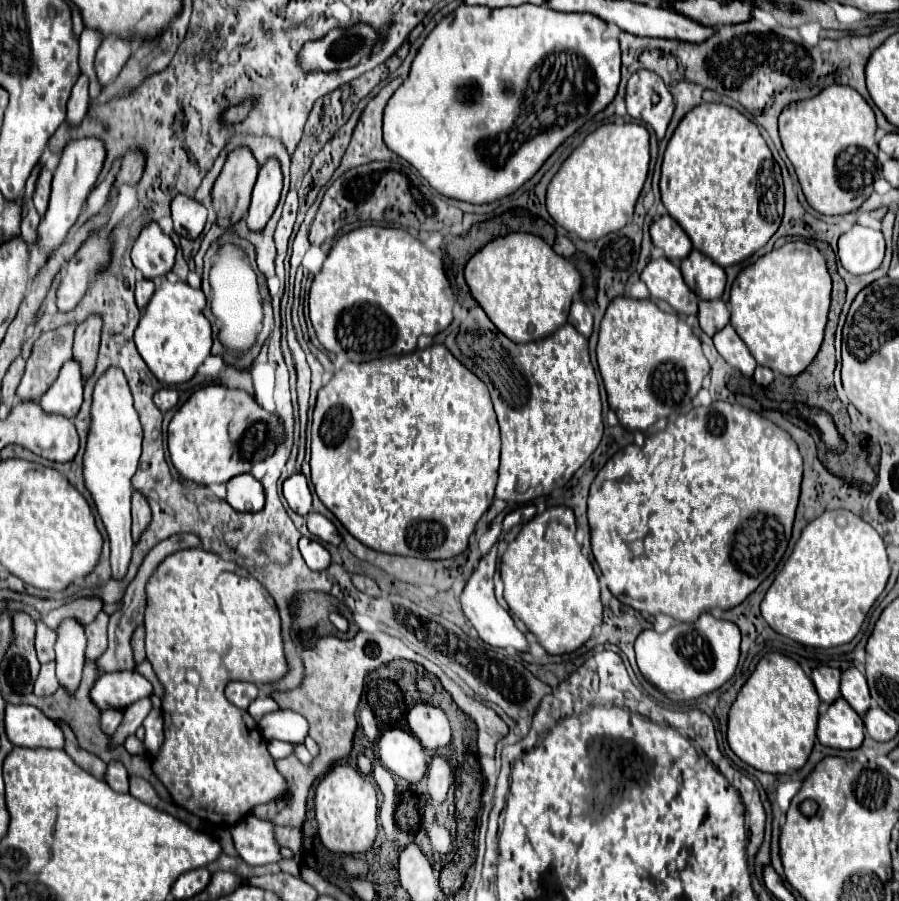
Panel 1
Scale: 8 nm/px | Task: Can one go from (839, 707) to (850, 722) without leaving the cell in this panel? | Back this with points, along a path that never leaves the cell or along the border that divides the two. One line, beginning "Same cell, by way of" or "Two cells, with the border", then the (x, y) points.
Same cell, by way of (847, 709)

